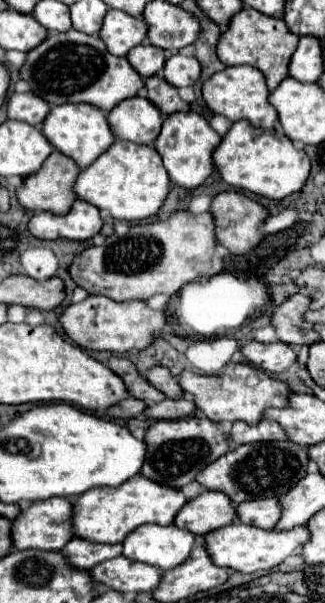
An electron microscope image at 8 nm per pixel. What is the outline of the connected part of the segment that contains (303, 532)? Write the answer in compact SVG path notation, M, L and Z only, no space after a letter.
M235 521L233 525L215 529L213 533L205 533L203 539L205 539L205 549L215 565L241 573L255 573L255 571L269 571L279 563L283 563L291 553L295 553L309 539L309 531L305 525L289 531L265 531Z

